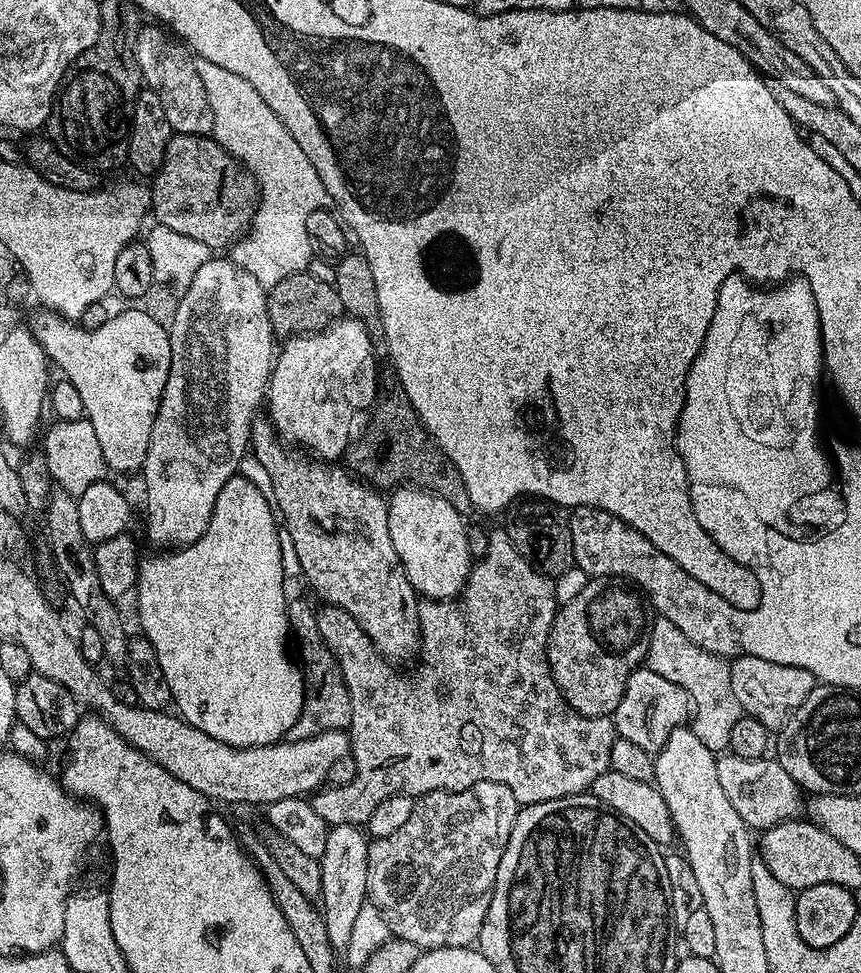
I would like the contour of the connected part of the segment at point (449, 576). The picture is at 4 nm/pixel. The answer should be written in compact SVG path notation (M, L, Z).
M397 487L387 497L386 503L390 542L398 554L401 566L404 567L404 573L408 575L412 589L421 597L429 600L448 602L459 597L464 591L464 584L468 581L468 573L471 572L474 563L474 557L466 544L465 517L458 510L454 510L454 506L446 502L446 498L438 498L433 492L425 492L423 488Z

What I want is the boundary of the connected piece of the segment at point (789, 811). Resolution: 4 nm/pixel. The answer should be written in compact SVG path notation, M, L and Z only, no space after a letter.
M731 754L716 756L719 785L722 786L726 798L730 798L730 806L738 810L738 818L752 830L772 828L786 820L799 817L802 812L800 785L782 770L782 766L774 758L755 760L754 758L738 758Z

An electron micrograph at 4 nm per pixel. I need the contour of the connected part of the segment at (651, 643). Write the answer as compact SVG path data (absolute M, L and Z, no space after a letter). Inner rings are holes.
M657 615L648 630L646 667L654 670L654 674L662 674L662 678L674 682L674 686L682 686L682 690L686 690L691 730L712 753L723 753L730 742L730 729L742 714L738 697L734 695L734 686L730 686L729 661L690 642L690 638L686 638L686 634L682 634L674 622Z

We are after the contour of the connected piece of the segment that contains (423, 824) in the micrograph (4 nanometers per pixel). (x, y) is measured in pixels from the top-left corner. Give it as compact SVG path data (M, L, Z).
M489 780L478 782L472 788L463 788L460 792L428 792L413 803L410 818L406 818L406 822L402 826L398 826L398 830L394 830L394 834L377 836L369 843L368 865L366 866L367 901L381 912L386 926L395 939L414 942L414 946L418 950L466 948L475 945L479 941L482 922L486 918L486 910L490 906L490 898L492 897L492 887L498 874L498 862L502 862L502 854L506 850L506 842L510 838L510 830L514 830L517 811L518 805L514 794L510 794L510 790L506 786Z

